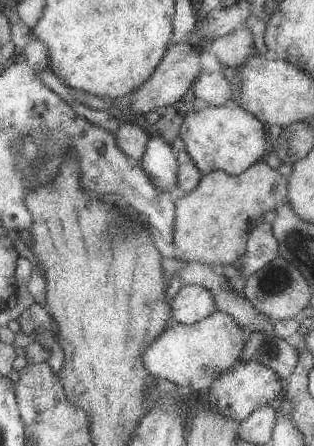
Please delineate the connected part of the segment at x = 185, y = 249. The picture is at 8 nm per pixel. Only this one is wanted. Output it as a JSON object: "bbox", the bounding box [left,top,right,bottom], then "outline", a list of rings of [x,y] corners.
{"bbox":[168,160,288,268],"outline":[[[264,160],[252,164],[238,176],[230,176],[222,170],[214,170],[210,174],[202,174],[198,186],[174,202],[174,220],[172,220],[172,250],[174,254],[168,258],[188,262],[202,262],[212,268],[222,268],[226,264],[234,264],[238,258],[246,254],[246,240],[256,222],[264,216],[264,212],[274,210],[288,196],[288,180],[274,168],[270,168]]]}

